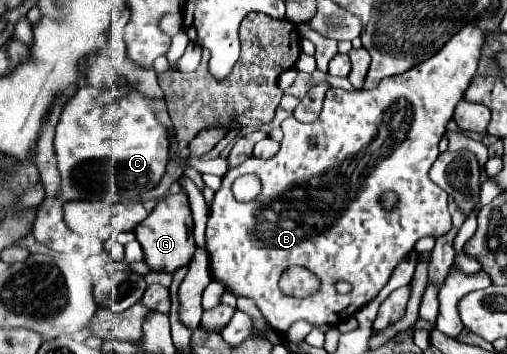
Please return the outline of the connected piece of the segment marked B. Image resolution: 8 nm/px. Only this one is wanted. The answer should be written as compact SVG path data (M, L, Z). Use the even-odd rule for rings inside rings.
M472 21L432 59L402 75L386 77L376 89L344 91L330 87L322 113L314 123L300 123L294 117L284 119L280 151L272 159L248 157L244 163L228 169L222 187L214 193L206 227L212 277L220 281L228 293L254 299L268 325L276 329L276 333L282 333L282 337L286 337L288 329L296 321L308 321L314 327L340 325L378 297L378 293L388 285L394 269L414 251L418 239L442 237L452 227L446 207L448 193L436 187L428 173L440 155L438 143L446 133L446 125L476 75L484 35L486 33L476 29ZM310 137L316 139L314 149L308 145ZM248 173L260 179L262 191L254 201L242 203L234 197L232 183L236 177ZM388 191L398 195L398 203L390 211L382 207L382 195ZM292 265L302 265L320 277L320 293L306 299L284 295L278 287L278 279ZM338 281L348 281L354 289L348 295L340 295L334 287Z

